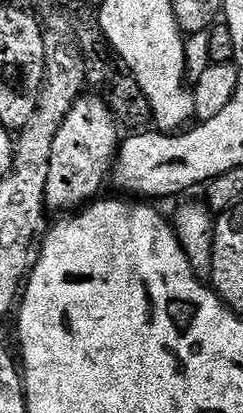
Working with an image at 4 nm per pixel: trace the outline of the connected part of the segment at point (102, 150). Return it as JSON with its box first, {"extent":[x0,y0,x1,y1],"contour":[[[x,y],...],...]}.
{"extent":[46,95,123,214],"contour":[[[82,95],[71,107],[55,143],[51,143],[51,159],[47,167],[46,210],[64,214],[77,211],[98,196],[101,184],[107,181],[117,160],[117,150],[123,140],[122,130],[101,95]]]}

